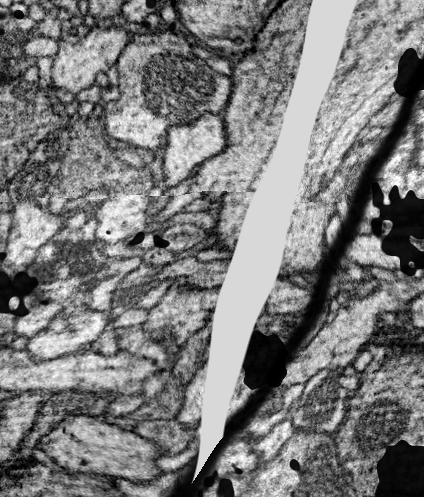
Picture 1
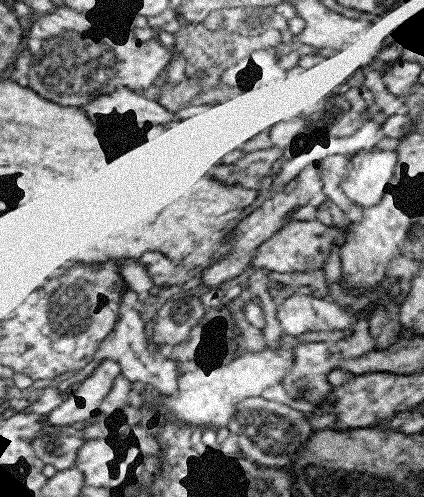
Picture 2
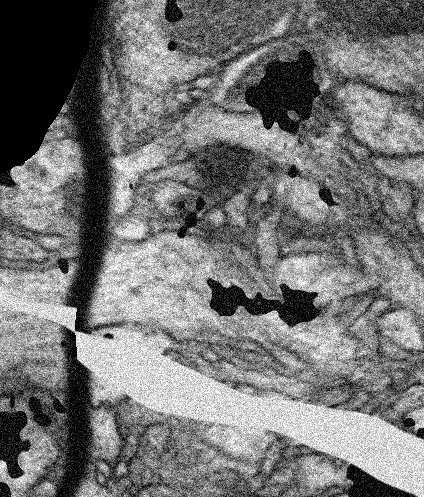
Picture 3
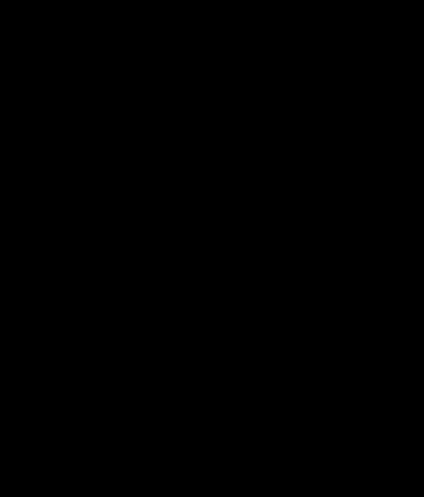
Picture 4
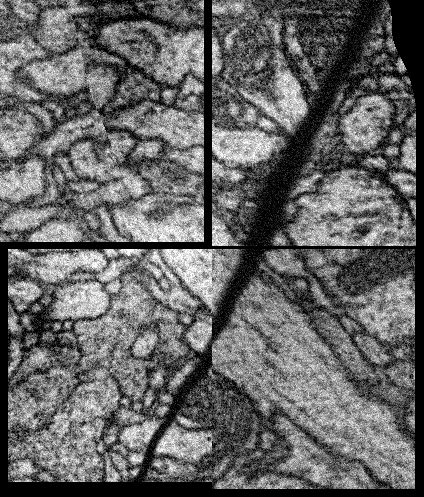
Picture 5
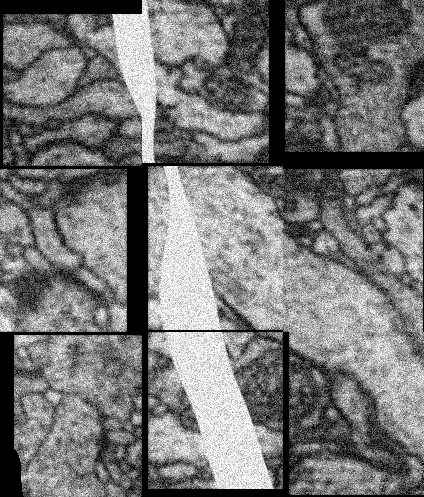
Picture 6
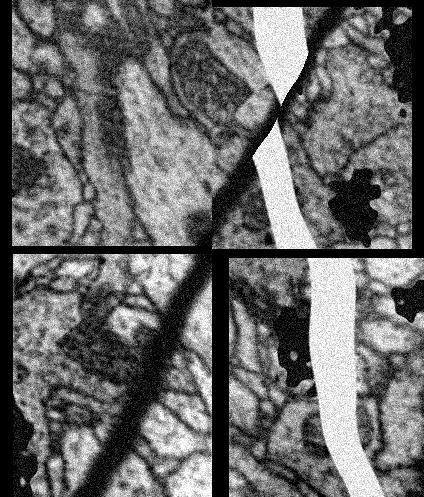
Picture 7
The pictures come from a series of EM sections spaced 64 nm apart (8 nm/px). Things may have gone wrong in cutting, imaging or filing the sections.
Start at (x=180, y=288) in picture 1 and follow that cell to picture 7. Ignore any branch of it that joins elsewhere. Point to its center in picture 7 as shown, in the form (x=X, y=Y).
(x=233, y=403)

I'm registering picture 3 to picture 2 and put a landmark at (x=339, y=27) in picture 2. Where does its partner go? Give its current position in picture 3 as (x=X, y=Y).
(x=318, y=477)

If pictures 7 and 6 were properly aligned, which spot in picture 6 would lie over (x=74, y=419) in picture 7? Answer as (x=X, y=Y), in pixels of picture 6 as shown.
(x=306, y=91)

